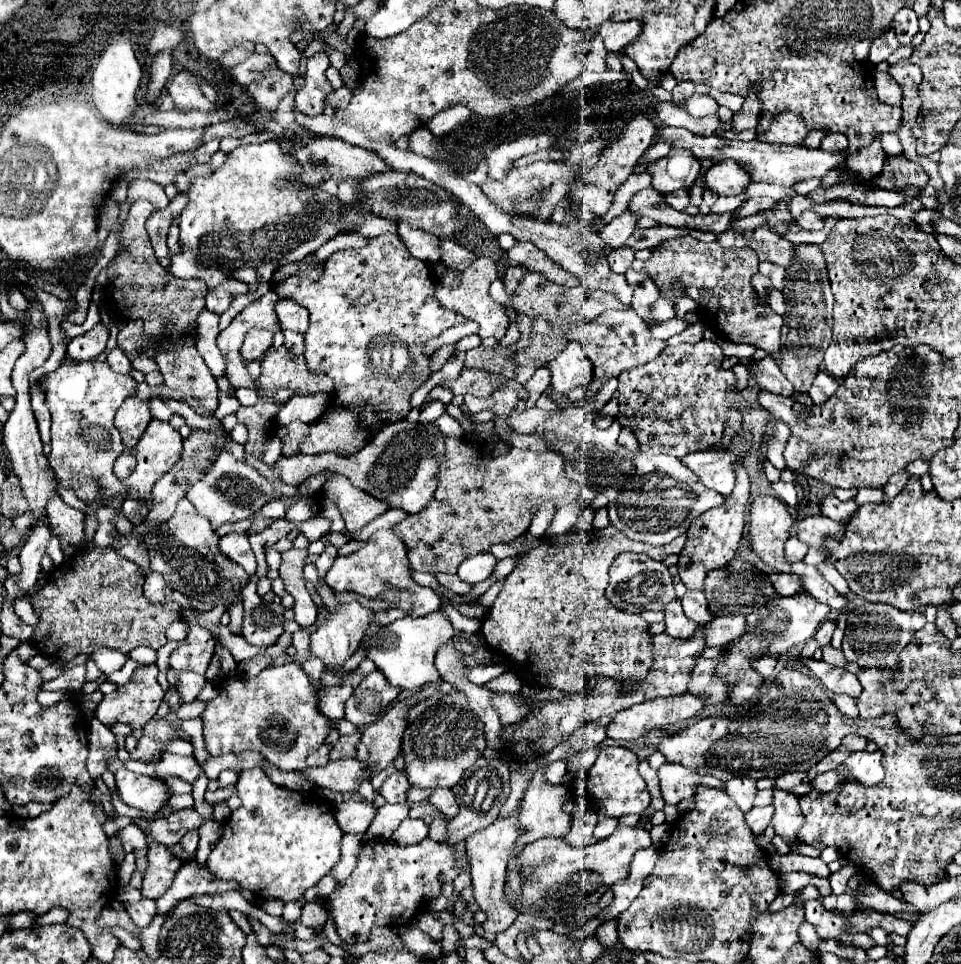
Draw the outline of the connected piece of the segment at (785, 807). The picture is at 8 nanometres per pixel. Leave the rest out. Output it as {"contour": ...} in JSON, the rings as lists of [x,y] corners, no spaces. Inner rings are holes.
{"contour":[[[774,789],[772,805],[774,805],[776,813],[774,813],[770,825],[774,827],[776,835],[784,837],[784,841],[796,839],[796,829],[800,829],[800,825],[802,825],[798,797],[794,793],[790,793],[790,791]]]}

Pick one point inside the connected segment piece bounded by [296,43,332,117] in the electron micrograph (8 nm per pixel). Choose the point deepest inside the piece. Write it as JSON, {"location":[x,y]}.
{"location":[310,99]}

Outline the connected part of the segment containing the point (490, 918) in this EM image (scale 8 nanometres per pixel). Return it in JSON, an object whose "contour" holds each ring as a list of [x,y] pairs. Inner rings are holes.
{"contour":[[[518,811],[510,817],[510,819],[496,819],[490,827],[486,829],[480,829],[476,833],[472,833],[464,843],[466,843],[466,855],[468,855],[468,861],[470,861],[470,873],[472,873],[472,887],[474,887],[474,899],[476,903],[480,905],[480,909],[486,913],[486,921],[482,923],[482,929],[484,931],[490,931],[490,933],[500,933],[500,931],[506,931],[514,919],[518,917],[518,913],[504,901],[504,879],[506,879],[506,863],[508,863],[508,857],[510,857],[510,851],[518,839],[518,827],[516,827],[516,815]]]}

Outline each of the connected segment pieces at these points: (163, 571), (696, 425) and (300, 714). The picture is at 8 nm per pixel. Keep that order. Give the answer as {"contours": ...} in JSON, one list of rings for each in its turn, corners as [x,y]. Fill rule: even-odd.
{"contours":[[[[176,511],[168,521],[152,527],[150,533],[144,535],[144,543],[148,547],[152,571],[158,571],[172,589],[186,595],[194,609],[210,611],[216,605],[232,605],[240,597],[242,587],[250,581],[240,565],[228,561],[218,551],[218,535],[202,515]]],[[[702,339],[698,343],[678,343],[674,347],[666,347],[654,361],[620,373],[618,421],[634,431],[640,443],[640,451],[654,449],[674,457],[706,451],[722,439],[726,419],[732,409],[748,409],[748,413],[752,413],[750,401],[736,387],[736,375],[720,367],[722,359],[724,359],[722,347],[712,339]]],[[[292,661],[280,667],[266,667],[254,677],[236,675],[224,677],[218,683],[218,697],[206,703],[204,713],[200,715],[204,723],[204,741],[210,755],[226,755],[226,753],[242,753],[242,751],[258,751],[264,759],[282,769],[282,771],[296,771],[304,769],[306,757],[314,753],[330,733],[330,721],[322,713],[316,713],[316,689],[310,677],[302,671],[302,667]]]]}

